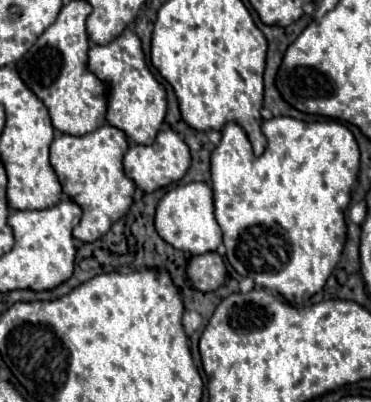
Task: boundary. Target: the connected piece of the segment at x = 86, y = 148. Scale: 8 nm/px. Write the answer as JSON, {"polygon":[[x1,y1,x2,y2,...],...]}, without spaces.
{"polygon":[[102,125,96,131,90,131,80,137,68,133,58,133,54,137,50,147,52,167,62,183,62,191,70,195,70,199,76,201,84,211,80,223,74,227,76,239,84,243,96,241,112,227,114,221,128,213,136,185,132,179,126,177,122,167,126,151,128,151,126,133,112,125]]}

